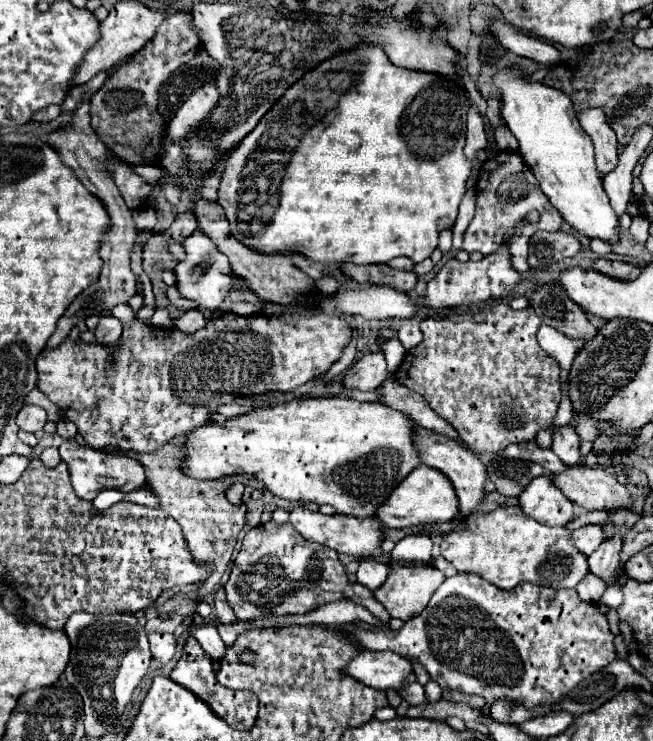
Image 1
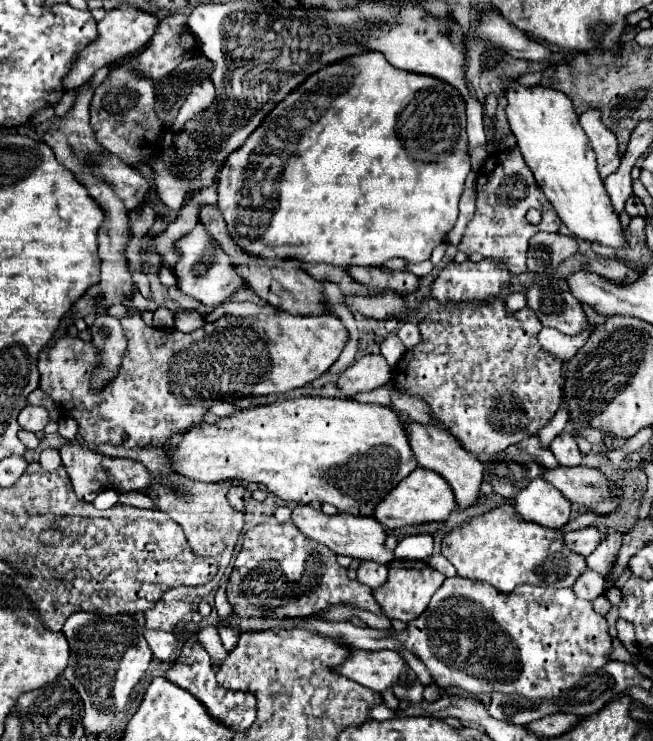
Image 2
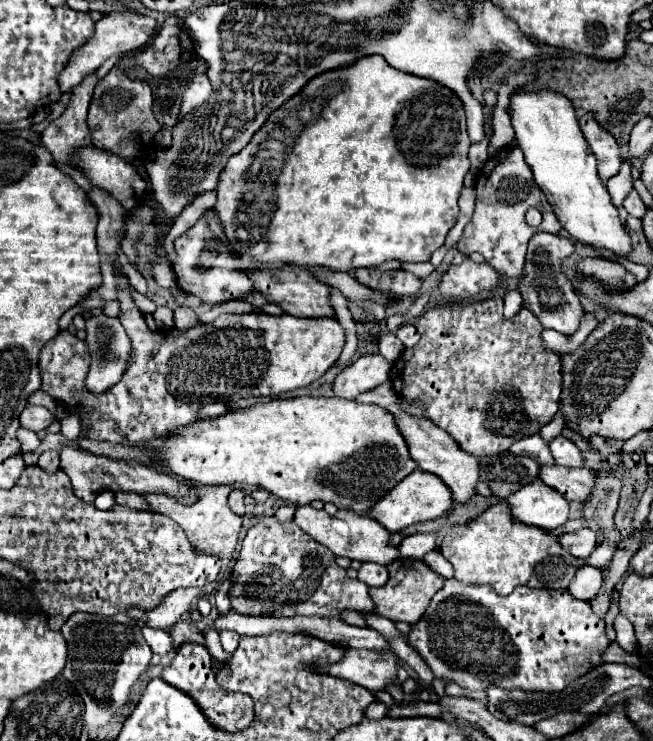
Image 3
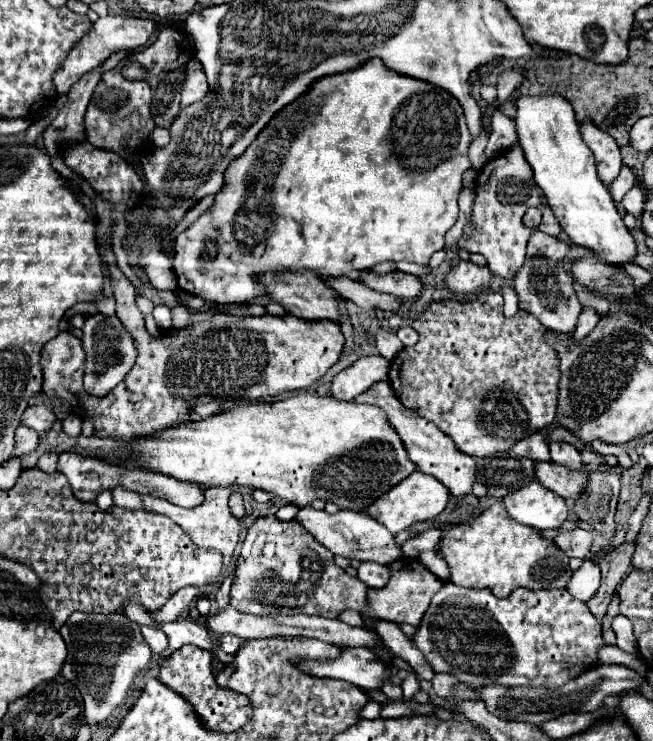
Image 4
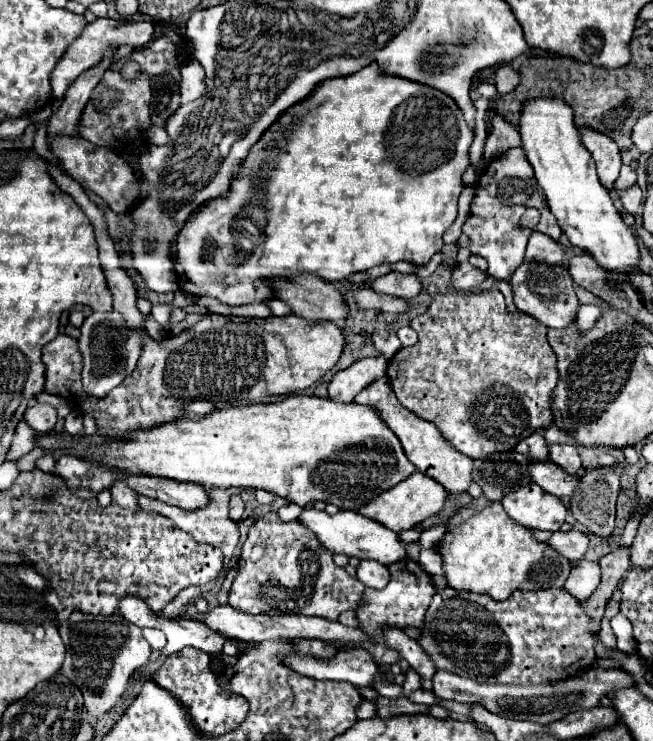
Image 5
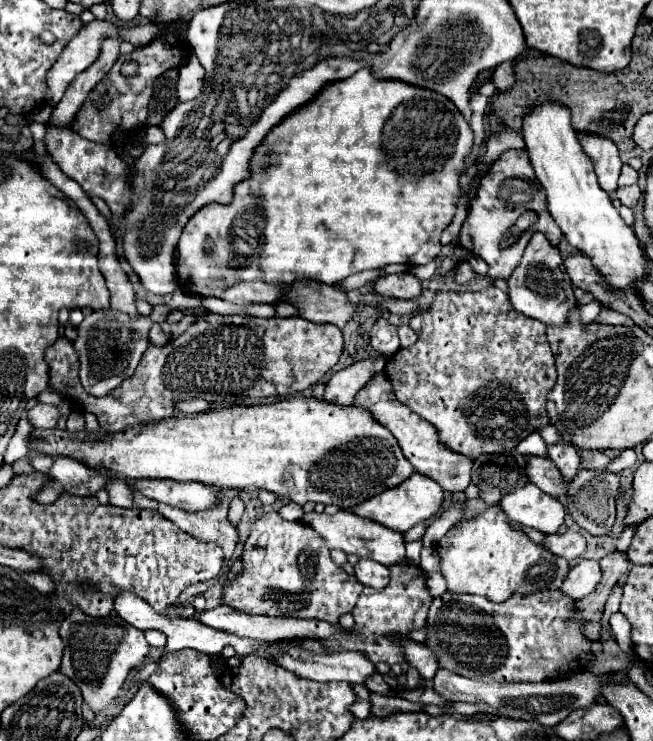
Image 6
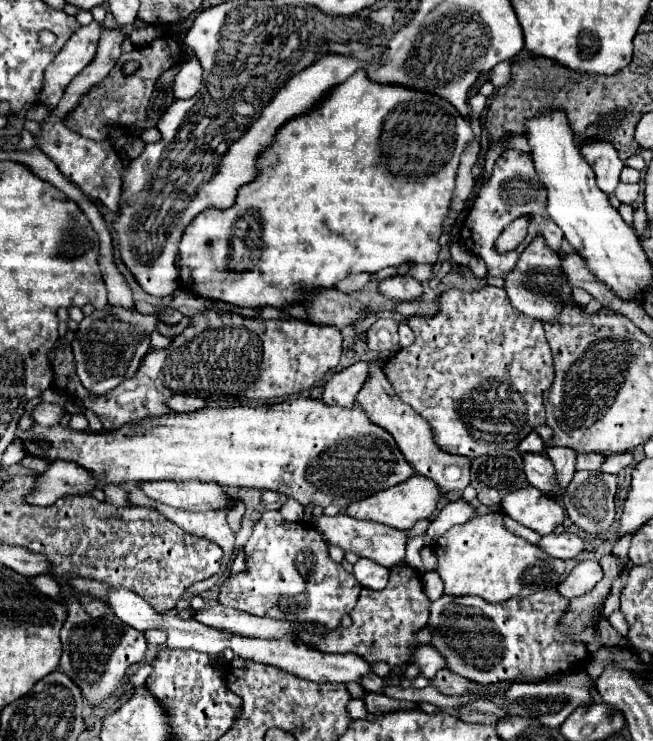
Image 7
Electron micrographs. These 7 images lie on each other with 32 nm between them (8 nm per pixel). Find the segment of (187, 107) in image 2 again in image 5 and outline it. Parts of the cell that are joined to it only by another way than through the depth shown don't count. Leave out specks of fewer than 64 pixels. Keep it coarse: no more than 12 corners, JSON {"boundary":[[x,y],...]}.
{"boundary":[[196,58],[182,66],[180,96],[204,96],[204,68]]}

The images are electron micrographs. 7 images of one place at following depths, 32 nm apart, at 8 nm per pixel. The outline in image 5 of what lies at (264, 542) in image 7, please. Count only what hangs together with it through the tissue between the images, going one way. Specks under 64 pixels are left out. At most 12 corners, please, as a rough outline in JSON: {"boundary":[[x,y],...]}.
{"boundary":[[256,520],[228,604],[338,620],[364,584],[298,520]]}

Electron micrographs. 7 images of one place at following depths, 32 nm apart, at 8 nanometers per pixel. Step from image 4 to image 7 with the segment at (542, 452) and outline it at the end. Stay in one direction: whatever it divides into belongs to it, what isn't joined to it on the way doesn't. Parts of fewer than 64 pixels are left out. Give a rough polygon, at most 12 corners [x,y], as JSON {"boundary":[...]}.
{"boundary":[[530,432],[518,446],[520,454],[544,452],[544,440]]}

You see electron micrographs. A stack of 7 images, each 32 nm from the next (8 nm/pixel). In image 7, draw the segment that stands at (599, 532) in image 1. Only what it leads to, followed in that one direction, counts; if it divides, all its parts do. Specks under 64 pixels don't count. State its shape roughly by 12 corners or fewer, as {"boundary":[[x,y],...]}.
{"boundary":[[572,532],[548,534],[538,546],[554,558],[576,558],[584,538]]}

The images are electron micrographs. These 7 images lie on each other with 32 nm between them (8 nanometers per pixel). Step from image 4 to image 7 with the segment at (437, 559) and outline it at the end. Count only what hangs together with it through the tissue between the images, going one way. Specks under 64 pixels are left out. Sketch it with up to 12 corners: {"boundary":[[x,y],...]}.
{"boundary":[[424,546],[420,556],[424,558],[426,572],[436,570],[436,552]]}

